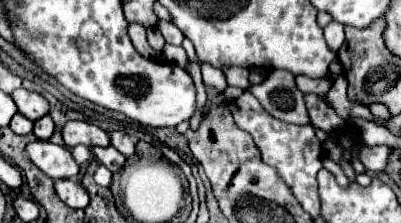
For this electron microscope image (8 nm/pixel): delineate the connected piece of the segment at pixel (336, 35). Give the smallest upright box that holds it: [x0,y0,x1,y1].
[323,21,345,51]

